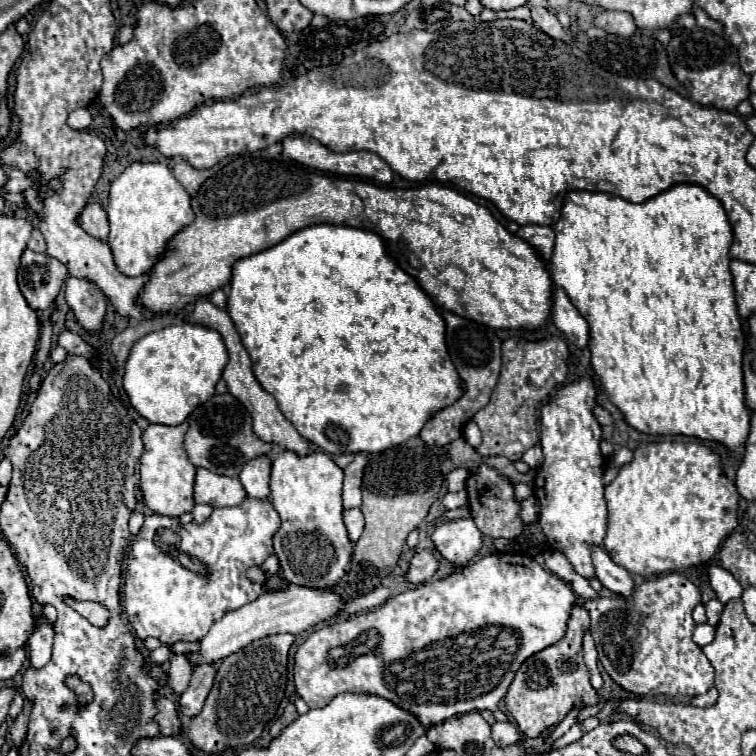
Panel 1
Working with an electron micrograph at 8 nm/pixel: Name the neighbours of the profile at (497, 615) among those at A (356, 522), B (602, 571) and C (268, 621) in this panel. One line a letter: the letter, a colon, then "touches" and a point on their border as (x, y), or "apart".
A: apart
B: apart
C: touches (322, 623)

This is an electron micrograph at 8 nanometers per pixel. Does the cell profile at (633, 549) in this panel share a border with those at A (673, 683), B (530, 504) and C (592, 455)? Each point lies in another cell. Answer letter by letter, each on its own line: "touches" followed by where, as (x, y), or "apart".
A: touches (665, 572)
B: apart
C: touches (607, 516)

